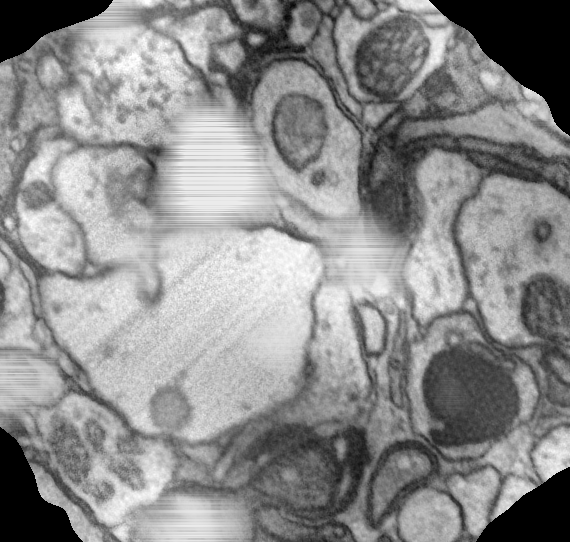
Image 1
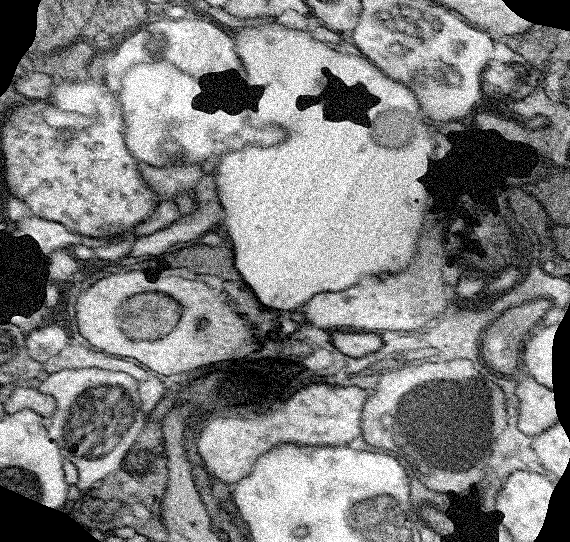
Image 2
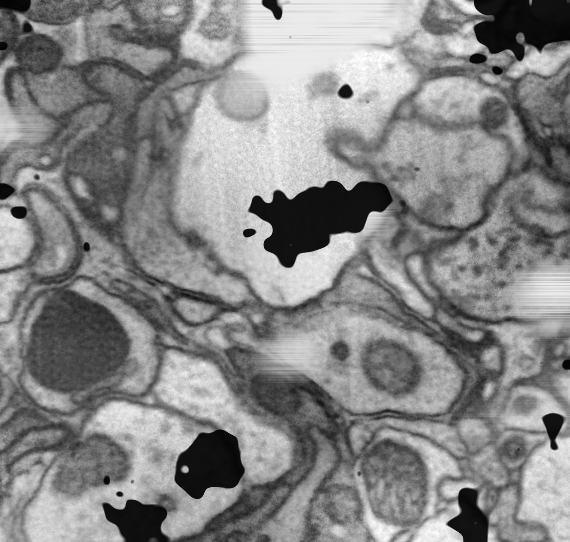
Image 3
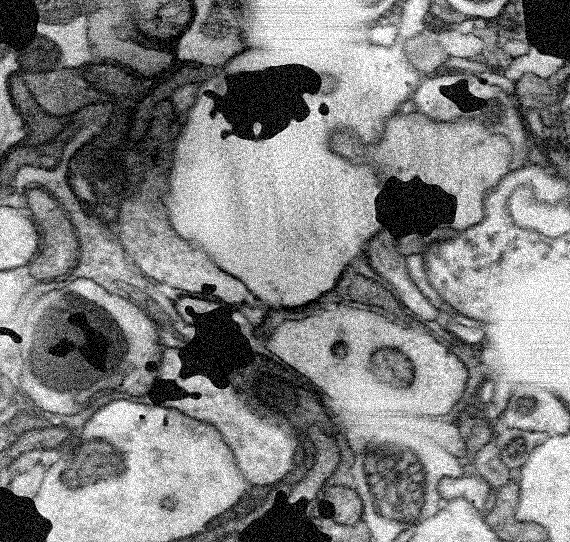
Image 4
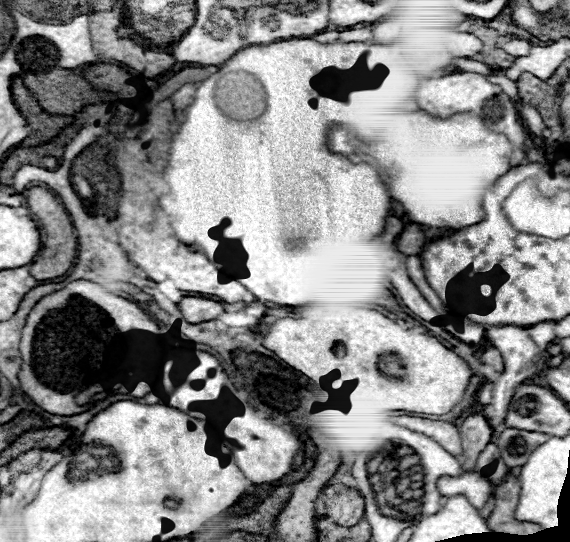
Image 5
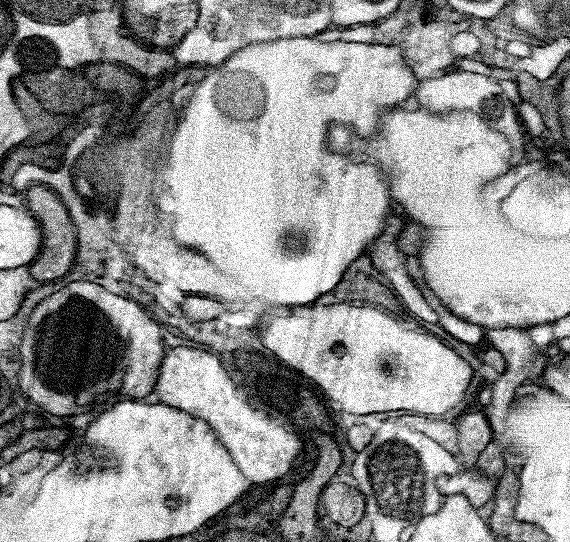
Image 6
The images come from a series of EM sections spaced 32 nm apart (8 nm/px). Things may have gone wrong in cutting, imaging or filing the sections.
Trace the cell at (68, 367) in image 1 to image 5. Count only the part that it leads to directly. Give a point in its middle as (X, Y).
(346, 36)

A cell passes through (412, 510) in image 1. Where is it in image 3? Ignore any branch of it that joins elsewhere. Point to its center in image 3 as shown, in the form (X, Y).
(1, 239)

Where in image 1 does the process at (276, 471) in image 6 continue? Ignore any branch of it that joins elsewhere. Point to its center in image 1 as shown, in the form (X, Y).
(434, 273)

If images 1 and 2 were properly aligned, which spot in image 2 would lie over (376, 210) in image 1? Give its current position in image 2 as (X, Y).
(244, 374)

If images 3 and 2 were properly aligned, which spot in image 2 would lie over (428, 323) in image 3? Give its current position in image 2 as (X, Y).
(132, 261)

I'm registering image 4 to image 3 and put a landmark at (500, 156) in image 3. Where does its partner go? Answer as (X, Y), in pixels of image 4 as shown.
(500, 156)

